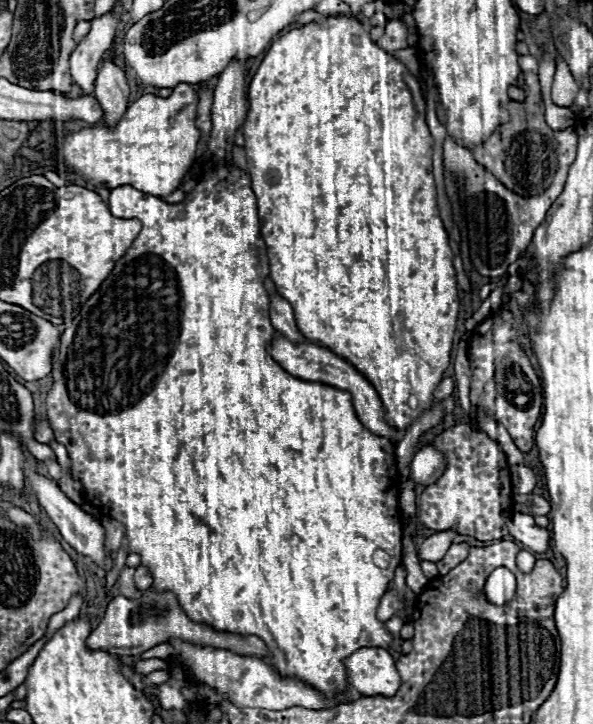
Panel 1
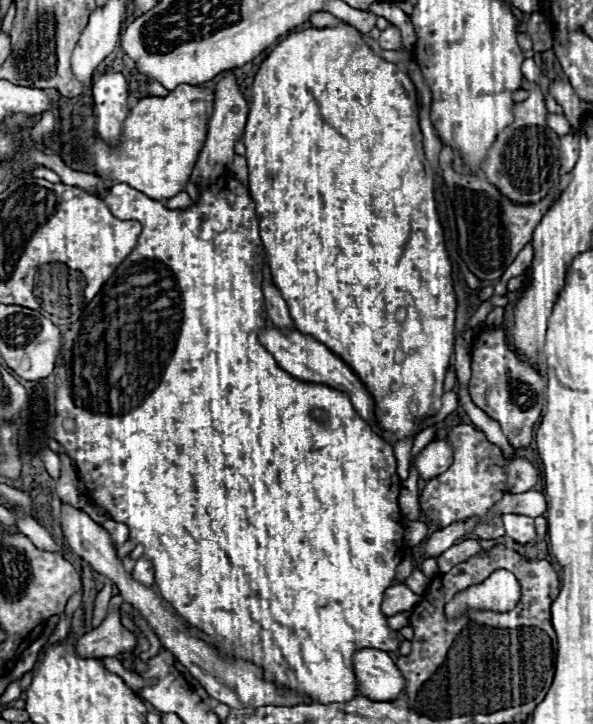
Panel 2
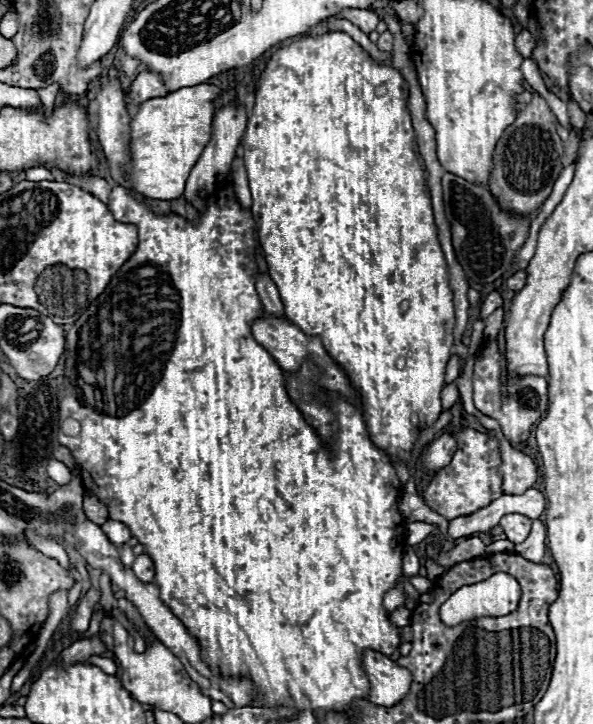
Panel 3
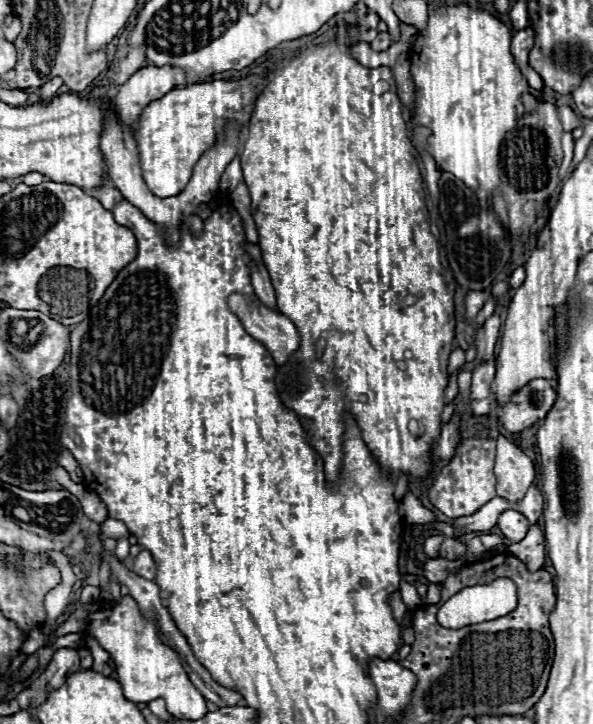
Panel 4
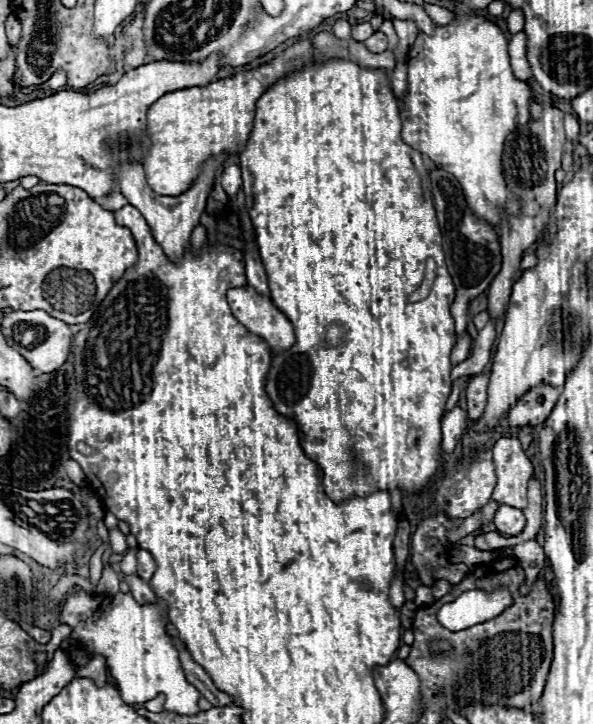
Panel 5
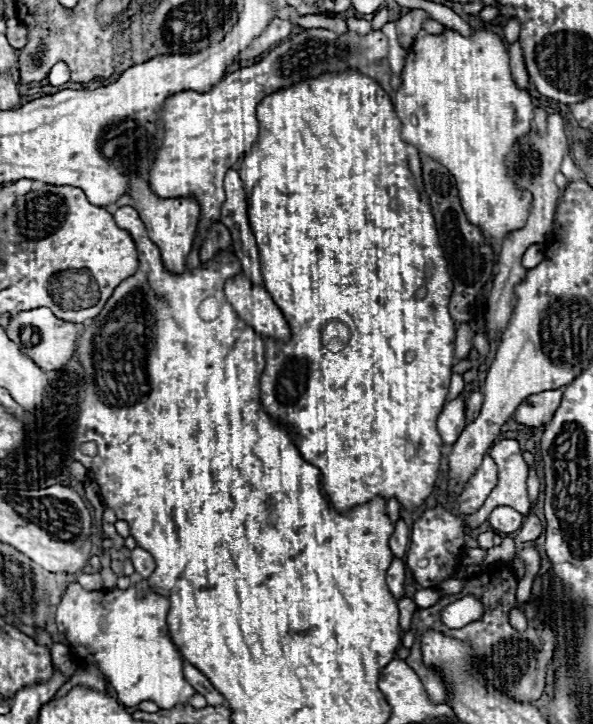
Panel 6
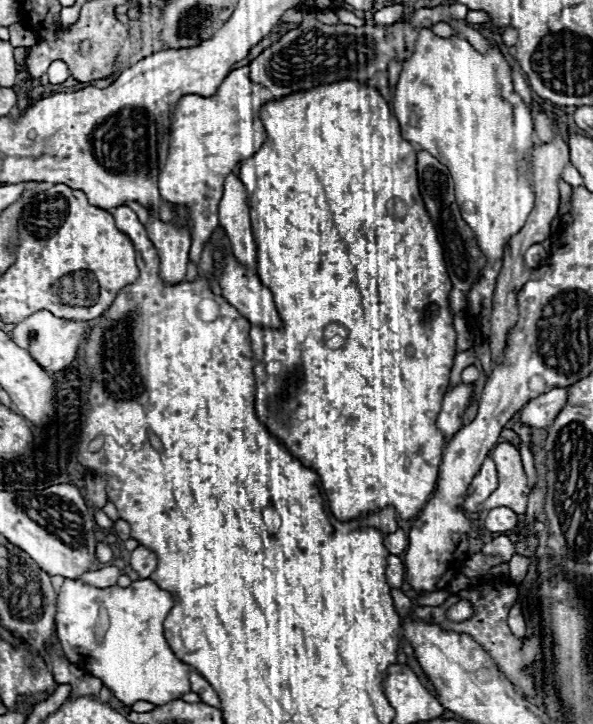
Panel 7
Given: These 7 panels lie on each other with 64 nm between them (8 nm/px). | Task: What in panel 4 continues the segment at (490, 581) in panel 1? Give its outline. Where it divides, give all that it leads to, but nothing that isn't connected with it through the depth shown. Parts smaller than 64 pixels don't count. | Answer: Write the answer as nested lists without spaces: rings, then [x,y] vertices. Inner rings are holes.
[[[496,578],[488,584],[476,584],[476,586],[468,586],[462,588],[460,592],[456,592],[452,598],[448,598],[442,606],[440,606],[440,614],[438,614],[438,622],[444,628],[462,628],[466,624],[478,624],[478,622],[486,622],[486,620],[494,620],[500,616],[510,614],[518,604],[518,596],[516,596],[516,584],[510,578]]]

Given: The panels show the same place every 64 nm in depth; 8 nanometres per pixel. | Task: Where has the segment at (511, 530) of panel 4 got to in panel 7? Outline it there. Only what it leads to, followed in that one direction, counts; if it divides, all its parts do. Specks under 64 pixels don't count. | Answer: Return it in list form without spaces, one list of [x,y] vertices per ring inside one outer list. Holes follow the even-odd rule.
[[[498,506],[498,508],[492,508],[488,514],[486,514],[486,528],[490,532],[510,532],[518,526],[518,514],[512,512],[510,508],[506,506]]]

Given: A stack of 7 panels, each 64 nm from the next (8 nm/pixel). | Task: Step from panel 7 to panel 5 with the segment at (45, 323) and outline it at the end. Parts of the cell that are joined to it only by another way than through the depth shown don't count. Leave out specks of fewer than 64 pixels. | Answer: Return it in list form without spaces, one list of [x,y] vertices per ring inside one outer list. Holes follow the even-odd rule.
[[[12,310],[8,314],[4,314],[2,318],[2,334],[8,338],[10,346],[16,348],[32,366],[34,374],[50,374],[54,370],[58,370],[70,354],[70,342],[72,342],[72,332],[70,326],[64,324],[62,320],[52,318],[48,312],[42,310]],[[26,330],[34,330],[34,344],[22,344],[22,336]]]

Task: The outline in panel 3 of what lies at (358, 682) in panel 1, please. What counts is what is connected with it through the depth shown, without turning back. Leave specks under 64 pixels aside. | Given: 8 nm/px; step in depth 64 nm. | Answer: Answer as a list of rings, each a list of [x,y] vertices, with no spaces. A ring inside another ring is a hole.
[[[366,650],[362,654],[362,670],[366,672],[370,682],[368,700],[382,706],[398,704],[398,700],[406,696],[412,682],[410,672],[374,650]]]

